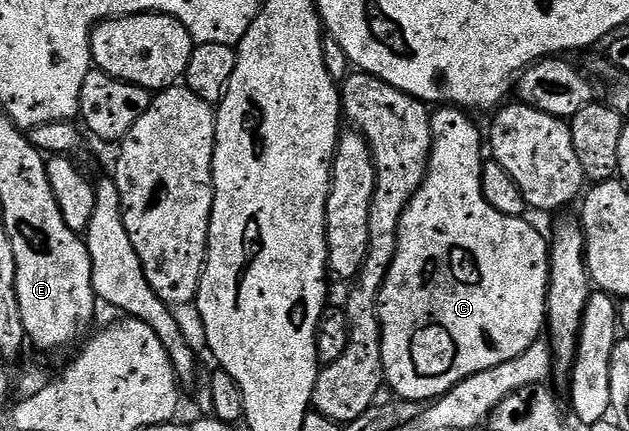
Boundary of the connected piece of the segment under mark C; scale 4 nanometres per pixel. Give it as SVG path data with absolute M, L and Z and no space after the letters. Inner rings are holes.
M441 105L432 112L431 115L431 129L433 130L433 148L429 154L429 168L425 174L425 180L422 181L417 192L411 197L411 201L407 205L407 209L403 213L403 217L399 221L399 229L397 230L397 252L391 261L391 269L387 273L387 277L381 286L381 292L377 295L377 316L381 322L381 352L383 353L383 369L385 370L385 383L388 386L393 386L392 394L399 399L409 399L413 403L424 404L426 401L432 401L446 395L455 385L459 385L467 377L471 377L475 373L483 373L487 369L495 369L495 365L503 365L507 361L511 361L515 357L519 357L527 350L533 343L538 342L542 338L543 332L547 327L547 316L545 314L545 302L549 296L549 239L546 236L541 236L531 224L528 223L528 218L519 215L508 215L507 213L499 213L499 209L495 209L487 201L487 197L483 197L483 185L481 184L481 165L483 156L481 156L481 147L483 151L483 131L476 127L469 119L470 116L466 114L462 108L450 107L448 105Z

